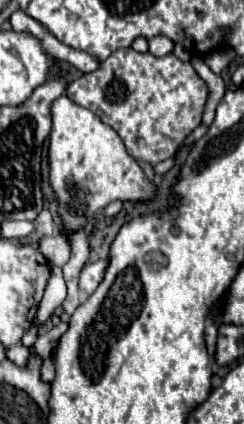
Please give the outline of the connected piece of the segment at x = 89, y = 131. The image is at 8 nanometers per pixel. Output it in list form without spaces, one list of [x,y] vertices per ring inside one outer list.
[[[60,96],[52,104],[52,132],[50,132],[48,162],[50,162],[50,186],[58,198],[58,214],[62,218],[64,228],[56,236],[52,236],[52,240],[44,240],[40,244],[40,252],[46,256],[46,260],[50,260],[52,264],[56,264],[60,268],[70,258],[70,242],[68,242],[66,234],[82,230],[84,224],[96,212],[100,212],[102,208],[106,208],[114,200],[122,200],[122,202],[126,202],[126,200],[148,200],[152,196],[152,188],[154,188],[152,182],[144,176],[138,162],[126,152],[120,136],[108,124],[104,124],[94,112],[74,104],[68,96]]]

